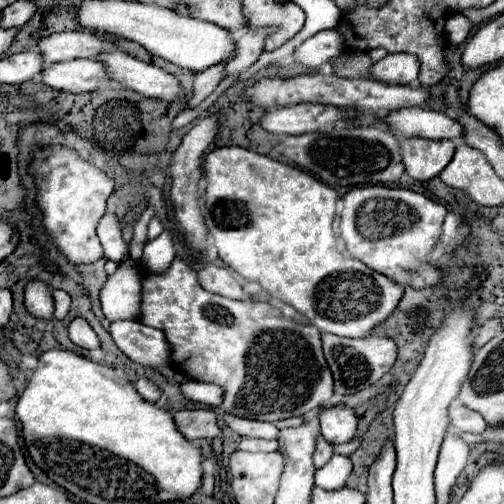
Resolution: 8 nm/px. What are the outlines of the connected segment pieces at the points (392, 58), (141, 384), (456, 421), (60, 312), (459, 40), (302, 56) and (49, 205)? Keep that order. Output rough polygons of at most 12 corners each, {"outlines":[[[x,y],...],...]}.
{"outlines":[[[388,54],[372,64],[372,78],[416,84],[418,58]],[[140,378],[138,394],[148,402],[160,398],[160,388],[150,378]],[[466,406],[450,408],[450,422],[460,432],[482,432],[484,418]],[[54,290],[54,318],[64,320],[70,310],[70,296]],[[462,13],[451,14],[445,31],[452,45],[466,41],[472,23]],[[322,30],[294,50],[294,62],[320,68],[342,52],[336,30]],[[46,146],[30,172],[44,228],[74,264],[96,262],[114,182]]]}

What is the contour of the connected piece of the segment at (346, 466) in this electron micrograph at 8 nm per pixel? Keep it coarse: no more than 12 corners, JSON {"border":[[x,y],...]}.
{"border":[[334,454],[316,472],[316,486],[340,490],[352,472],[346,456]]}

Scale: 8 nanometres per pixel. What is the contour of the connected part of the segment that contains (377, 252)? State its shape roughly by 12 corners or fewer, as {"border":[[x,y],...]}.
{"border":[[350,188],[352,258],[404,288],[440,284],[428,260],[446,208],[414,190]]}

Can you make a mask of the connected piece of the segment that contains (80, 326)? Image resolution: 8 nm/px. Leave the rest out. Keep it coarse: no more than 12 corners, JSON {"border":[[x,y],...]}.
{"border":[[84,318],[68,326],[70,340],[86,350],[100,346],[98,336]]}

